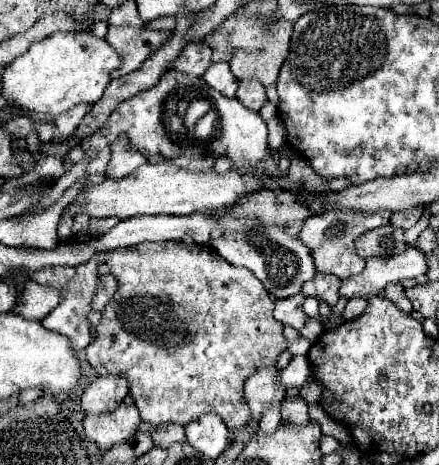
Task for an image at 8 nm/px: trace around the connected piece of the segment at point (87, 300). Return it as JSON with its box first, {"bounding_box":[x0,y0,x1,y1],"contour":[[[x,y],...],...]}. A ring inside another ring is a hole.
{"bounding_box":[27,254,105,352],"contour":[[[97,254],[95,258],[91,258],[91,262],[83,264],[83,266],[75,266],[75,268],[47,268],[41,272],[29,272],[27,276],[39,284],[47,284],[47,286],[57,286],[63,292],[63,302],[51,312],[47,314],[47,318],[43,320],[43,326],[47,330],[59,332],[63,336],[67,336],[71,340],[71,348],[75,352],[83,350],[89,342],[91,342],[91,334],[89,334],[89,322],[87,322],[87,314],[91,312],[91,298],[95,294],[97,288],[97,264],[105,262],[105,254]]]}

